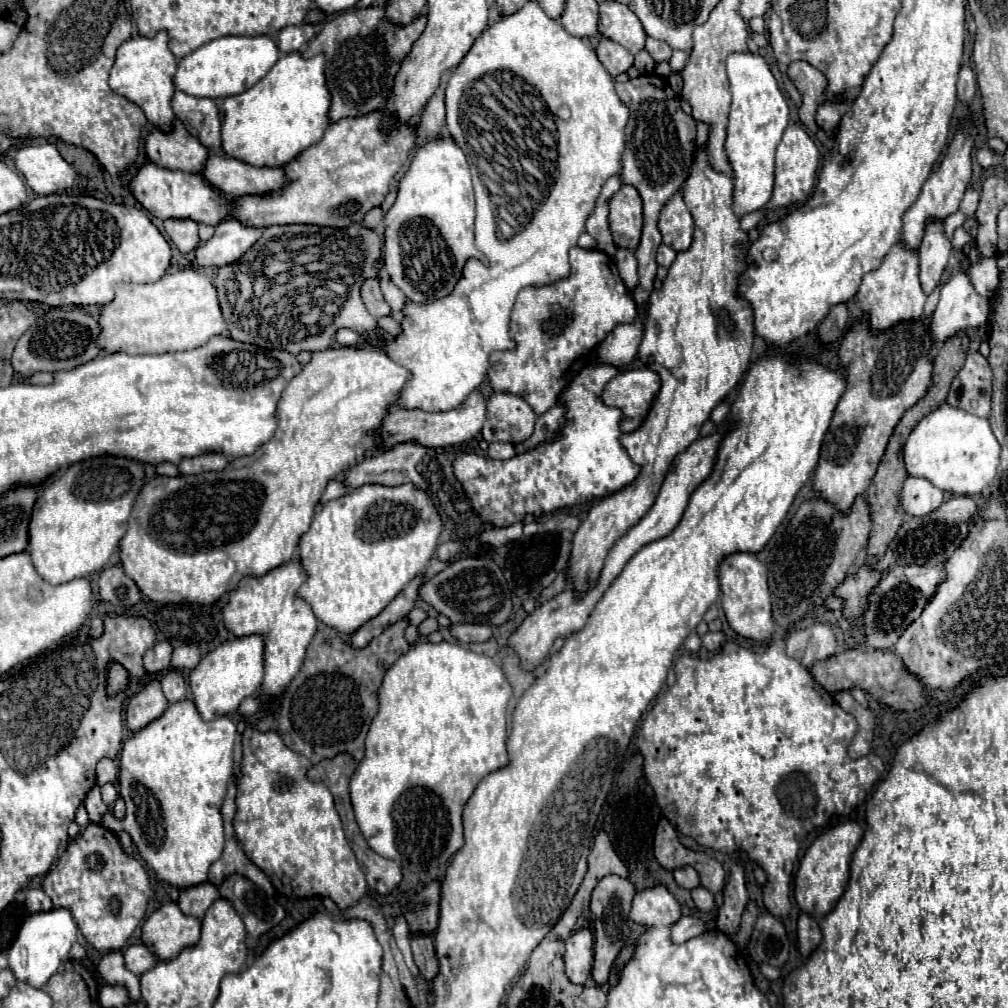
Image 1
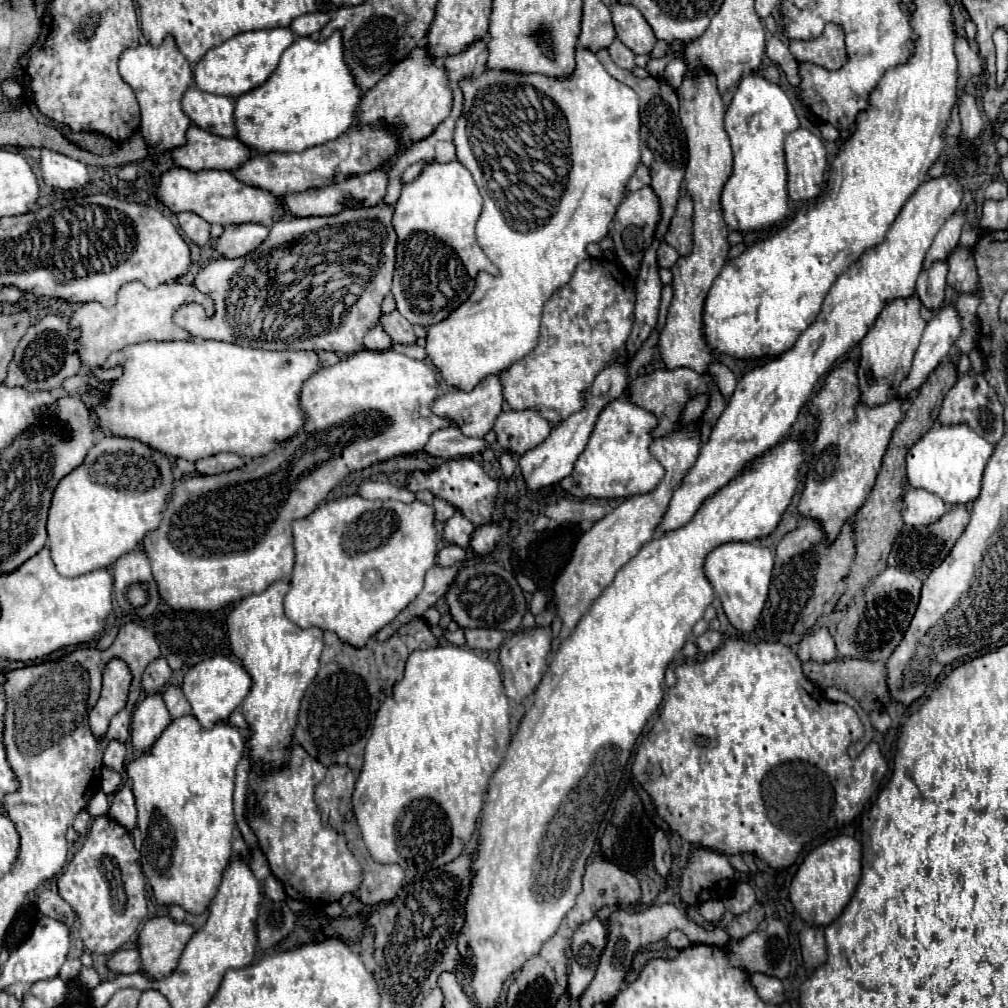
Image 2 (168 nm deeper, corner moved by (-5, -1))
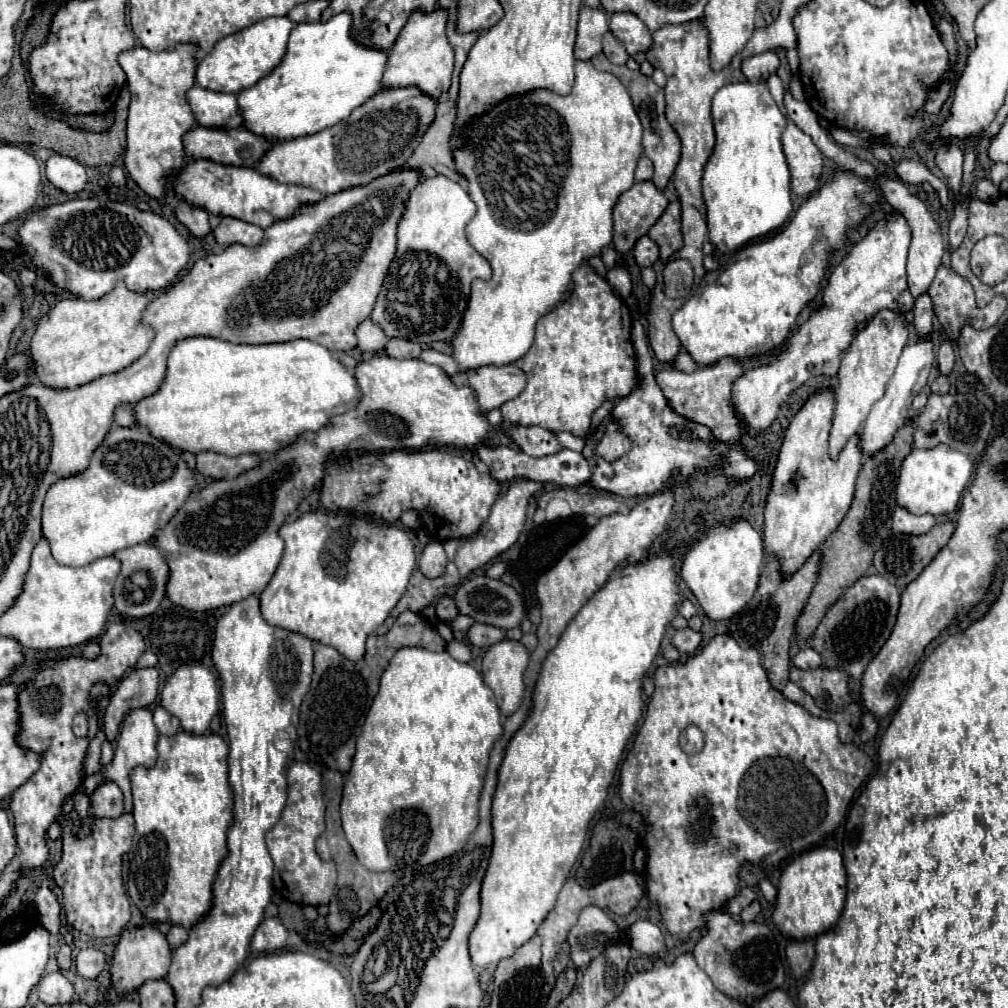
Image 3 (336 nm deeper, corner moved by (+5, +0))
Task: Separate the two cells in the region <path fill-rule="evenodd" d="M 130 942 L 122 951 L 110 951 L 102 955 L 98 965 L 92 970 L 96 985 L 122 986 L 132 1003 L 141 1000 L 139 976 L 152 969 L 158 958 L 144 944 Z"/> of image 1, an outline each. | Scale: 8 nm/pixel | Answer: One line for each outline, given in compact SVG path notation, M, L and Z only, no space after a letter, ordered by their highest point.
M130 942L122 952L124 956L124 966L132 971L134 975L140 976L145 971L152 969L159 960L144 944L136 943L137 945L132 945L133 942Z
M114 950L103 954L92 973L94 981L95 977L98 979L96 985L122 986L127 991L132 1003L141 1000L139 975L134 975L124 966L122 951Z

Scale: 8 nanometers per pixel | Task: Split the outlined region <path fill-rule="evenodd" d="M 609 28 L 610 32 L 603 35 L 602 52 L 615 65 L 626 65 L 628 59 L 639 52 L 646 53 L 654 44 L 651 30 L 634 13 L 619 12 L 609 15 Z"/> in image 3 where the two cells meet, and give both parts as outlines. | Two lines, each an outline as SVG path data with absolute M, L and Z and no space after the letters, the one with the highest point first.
M634 13L609 15L609 28L631 57L639 52L646 53L654 44L651 30Z
M610 32L603 35L602 52L615 65L626 65L627 60L631 58L625 51L625 47Z

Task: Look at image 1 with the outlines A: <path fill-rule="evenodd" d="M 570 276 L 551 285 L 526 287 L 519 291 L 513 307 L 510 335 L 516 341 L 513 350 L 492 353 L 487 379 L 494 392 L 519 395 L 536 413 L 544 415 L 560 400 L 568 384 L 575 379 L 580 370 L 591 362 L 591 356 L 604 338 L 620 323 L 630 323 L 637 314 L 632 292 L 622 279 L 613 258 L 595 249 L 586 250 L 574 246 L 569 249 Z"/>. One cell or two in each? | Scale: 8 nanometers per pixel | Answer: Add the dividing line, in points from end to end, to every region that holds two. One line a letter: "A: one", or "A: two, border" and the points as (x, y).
A: one

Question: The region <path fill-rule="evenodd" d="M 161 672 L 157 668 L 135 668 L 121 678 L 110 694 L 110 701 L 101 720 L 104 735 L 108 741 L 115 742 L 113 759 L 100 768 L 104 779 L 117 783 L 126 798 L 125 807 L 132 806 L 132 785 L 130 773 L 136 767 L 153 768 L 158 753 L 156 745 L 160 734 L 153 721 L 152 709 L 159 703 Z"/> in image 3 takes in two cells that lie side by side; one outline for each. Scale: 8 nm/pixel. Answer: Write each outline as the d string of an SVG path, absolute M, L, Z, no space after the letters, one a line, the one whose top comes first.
M135 668L121 678L110 694L110 701L101 720L108 741L115 742L126 714L140 708L153 709L159 703L161 676L157 668Z
M140 708L131 711L124 716L121 722L120 732L115 740L113 759L111 759L110 763L100 768L100 773L104 776L104 779L117 783L121 791L123 791L123 796L126 798L125 807L127 808L132 806L130 773L136 767L153 768L158 758L156 745L159 736L160 734L153 721L152 709Z

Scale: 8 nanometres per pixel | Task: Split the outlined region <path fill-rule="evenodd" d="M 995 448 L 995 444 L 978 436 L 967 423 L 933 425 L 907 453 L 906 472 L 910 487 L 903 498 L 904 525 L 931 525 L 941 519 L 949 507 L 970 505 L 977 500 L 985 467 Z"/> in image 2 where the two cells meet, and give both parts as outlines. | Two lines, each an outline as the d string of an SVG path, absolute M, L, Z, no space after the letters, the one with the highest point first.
M938 423L907 453L907 481L910 487L923 488L937 494L949 507L970 505L980 495L985 467L995 448L995 444L978 436L967 423Z
M908 487L904 494L901 514L904 525L928 526L941 519L948 509L949 506L937 494L923 488Z

